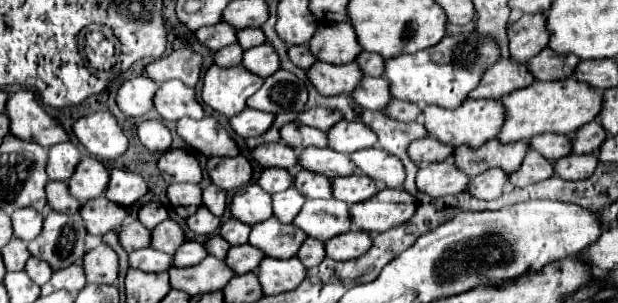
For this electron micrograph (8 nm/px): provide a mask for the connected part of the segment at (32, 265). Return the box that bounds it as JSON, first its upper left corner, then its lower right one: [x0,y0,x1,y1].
[24,257,52,285]

